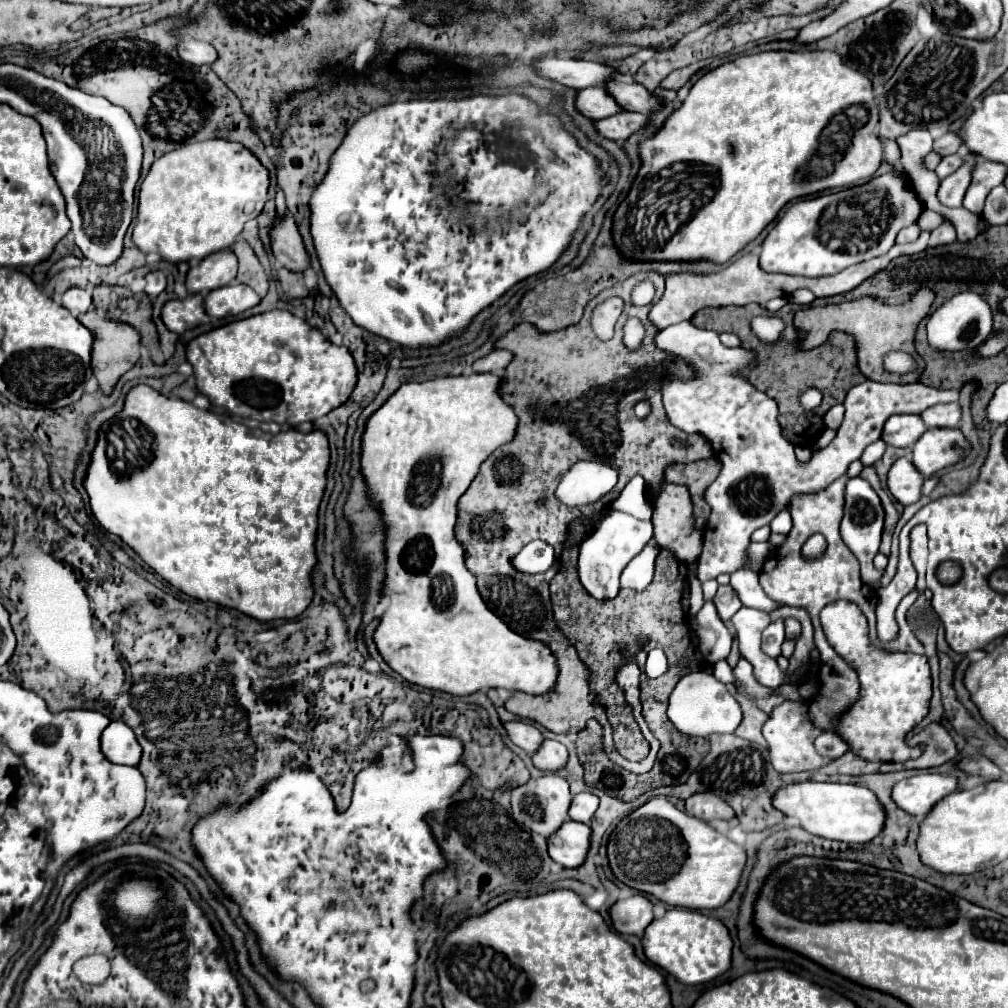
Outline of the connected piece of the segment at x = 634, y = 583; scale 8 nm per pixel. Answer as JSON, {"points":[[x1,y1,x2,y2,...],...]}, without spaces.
{"points":[[652,540,642,554,638,554,636,558,632,558,628,562,628,566,622,570,620,576,620,586,622,588,634,588,634,590,642,590,648,586,648,578,652,580,654,574,654,560,658,556,658,544,656,540]]}

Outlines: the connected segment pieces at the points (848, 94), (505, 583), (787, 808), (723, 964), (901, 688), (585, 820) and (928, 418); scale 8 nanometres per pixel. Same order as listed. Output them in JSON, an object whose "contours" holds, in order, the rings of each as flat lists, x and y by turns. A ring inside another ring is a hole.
{"contours":[[[768,50,768,52,738,56,736,60,726,62,726,64,718,66,716,70,704,74,704,76,692,86,692,90,690,90,688,98,684,100,684,104,666,120,664,128,662,128,654,138,648,138,648,140,640,146,642,168,640,168,638,176,636,176,632,188,630,188,628,198,620,204,620,208,618,208,616,214,614,214,614,230,612,230,612,232,614,232,616,248,618,248,620,252,624,252,626,258,632,258,632,260,700,260,700,258,708,258,708,260,714,260,714,262,726,262,726,260,732,258,738,250,742,250,748,242,752,242,752,240,776,218,776,214,782,210,782,206,784,206,786,202,790,202,790,200,794,200,794,198,800,198,800,196,808,196,808,194,822,192,822,190,826,190,826,188,842,188,842,186,850,186,850,184,854,184,854,182,858,182,858,180,868,180,868,178,872,178,872,174,878,170,878,166,880,166,880,162,882,162,882,146,880,146,880,140,878,140,878,136,876,136,876,126,878,126,878,106,876,106,874,88,872,88,870,78,864,76,860,70,848,66,848,64,842,60,842,56,840,56,838,52,832,52,832,50,796,50,796,52,794,52,794,50],[702,166,712,166,714,172,718,172,718,174,702,174,702,172,704,172]],[[646,272,632,274,624,282,600,292,586,304,582,320,574,326,566,326,558,332,540,332,534,324,524,322,496,342,498,348,506,348,514,354,512,364,506,368,506,380,500,392,502,398,518,412,518,436,506,444,506,448,498,448,498,452,494,452,494,456,482,464,478,476,458,500,458,520,454,528,456,540,464,546,466,568,476,578,478,592,486,606,514,632,550,644,552,652,558,656,558,690,550,692,550,696,530,696,518,692,506,702,506,710,520,718,534,720,556,734,578,734,584,730,586,720,596,718,604,728,604,750,610,760,634,774,650,772,658,754,648,754,648,758,642,762,628,762,616,752,606,708,596,702,596,694,590,690,590,672,556,626,548,596,548,582,552,576,548,576,548,572,518,572,512,568,512,558,522,550,524,544,536,538,552,544,556,550,564,550,570,522,578,518,592,522,614,498,618,498,618,492,622,492,624,484,628,484,634,474,644,474,646,488,654,492,652,524,654,536,662,540,662,548,668,548,682,562,694,562,700,556,702,530,694,524,688,488,685,485,666,484,664,470,674,462,696,462,710,458,714,452,702,434,684,434,692,442,692,446,686,450,672,448,668,438,682,436,682,432,670,424,660,394,662,386,668,382,692,380,696,376,696,368,654,344,660,330,654,328,652,322,646,326,646,340,638,352,630,352,622,344,622,324,628,316,638,316,644,324,648,320,652,304,644,308,630,304,632,286,646,276],[610,296,624,298,626,306,616,322,614,338,610,342,602,342,594,336,588,320,594,306],[642,398,652,404,652,414,646,420,638,420,634,414,634,404],[578,460,606,462,620,472,620,478,604,500,590,506,568,508,554,498,554,490,560,476]],[[788,784,776,792,774,806,788,818,798,820,798,824,810,834,850,844,866,844,874,840,886,826,886,810,878,802,876,794,864,786,854,784]],[[670,908,662,918,654,920,644,932,646,958,672,974,680,984,704,984,724,974,732,962,732,936,718,918,704,916,686,908]],[[848,600,828,604,820,612,820,622,832,648,846,656,860,676,860,696,838,716,834,732,858,758,868,762,906,762,914,758,916,752,906,744,906,734,926,718,932,698,932,678,926,656,888,654,886,650,874,648,868,642,866,616]],[[592,792,576,794,572,800,572,806,570,806,570,818,576,822,582,822,582,824,590,824,594,812,598,810,598,804,600,804,600,800]],[[952,402,952,404,936,404,936,406,930,406,926,412,920,414,922,420,926,422,928,428,942,428,942,426,948,426,948,428,954,428,958,426,960,418,962,418,962,408,960,404]]]}

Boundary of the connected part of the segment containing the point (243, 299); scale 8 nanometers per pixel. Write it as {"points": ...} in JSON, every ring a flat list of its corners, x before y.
{"points":[[234,284,234,286,212,290,204,300,204,308,214,318,228,318,254,308,258,302,260,298,250,286]]}

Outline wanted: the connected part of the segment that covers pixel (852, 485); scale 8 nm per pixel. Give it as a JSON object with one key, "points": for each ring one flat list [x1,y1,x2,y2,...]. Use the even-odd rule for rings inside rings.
{"points":[[860,476,858,478,850,478,848,484,846,484,846,512,844,512,844,522,840,526,840,534,842,538,846,540,846,544,850,546,850,550,854,552,854,556,860,560,860,566,862,566,862,580,868,584,868,582,878,582,880,574,884,571,879,571,872,566,872,558,876,556,878,552,878,546,880,546,880,540,882,540,882,530,884,530,884,508,882,508,882,502,878,498,878,494,870,488,870,484,866,484,866,480,862,480]]}

